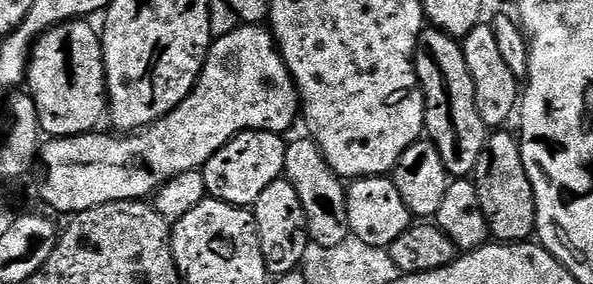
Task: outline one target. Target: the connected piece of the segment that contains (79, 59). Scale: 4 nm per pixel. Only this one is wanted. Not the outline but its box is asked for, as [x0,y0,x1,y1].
[27,19,107,138]

